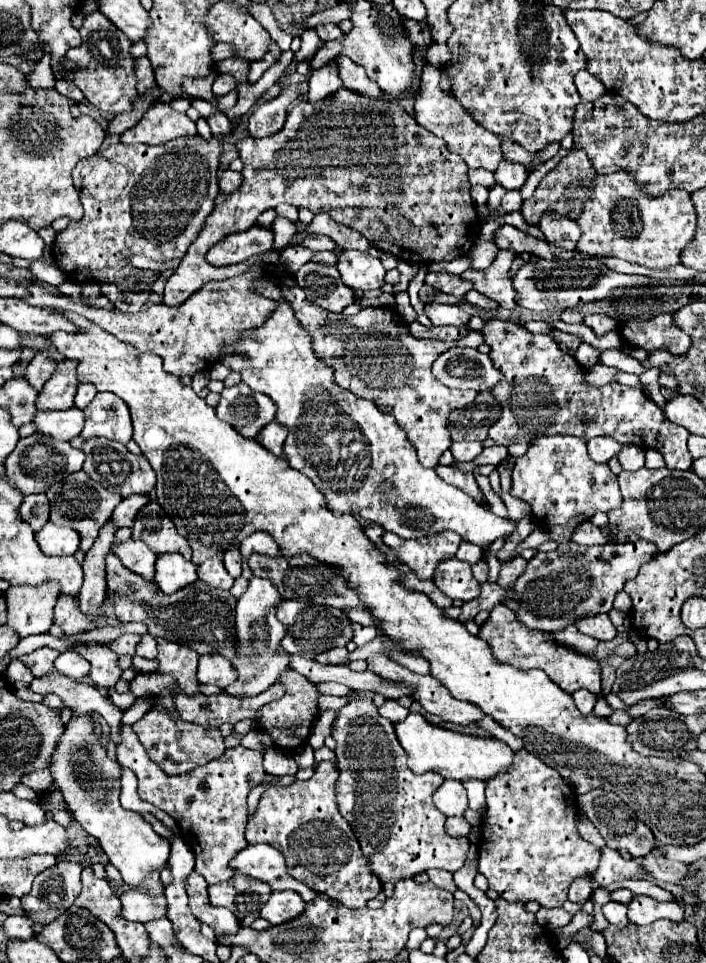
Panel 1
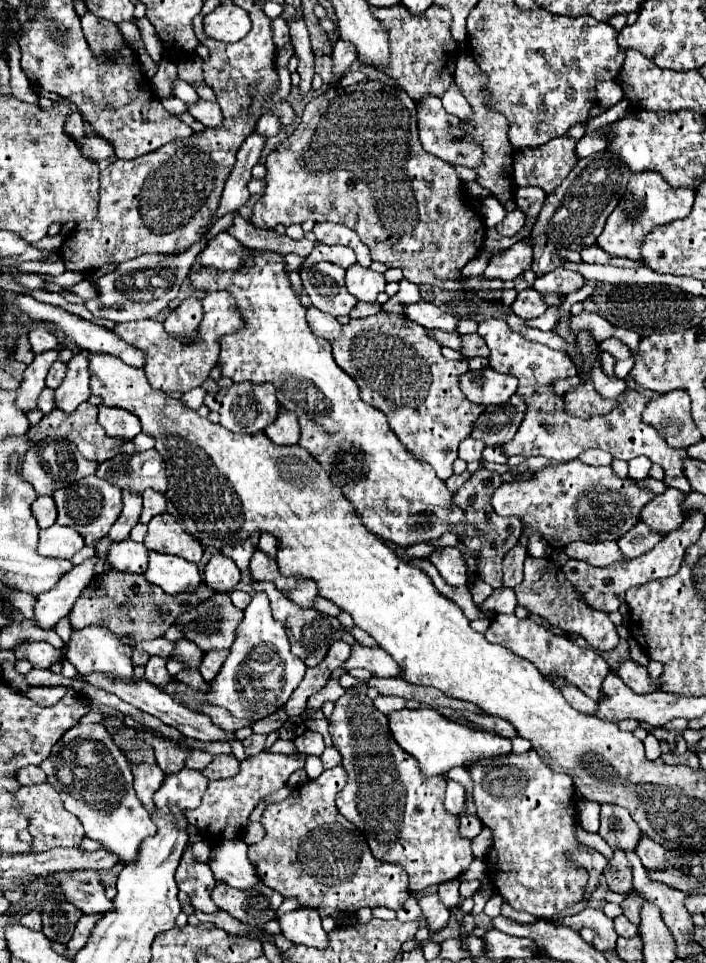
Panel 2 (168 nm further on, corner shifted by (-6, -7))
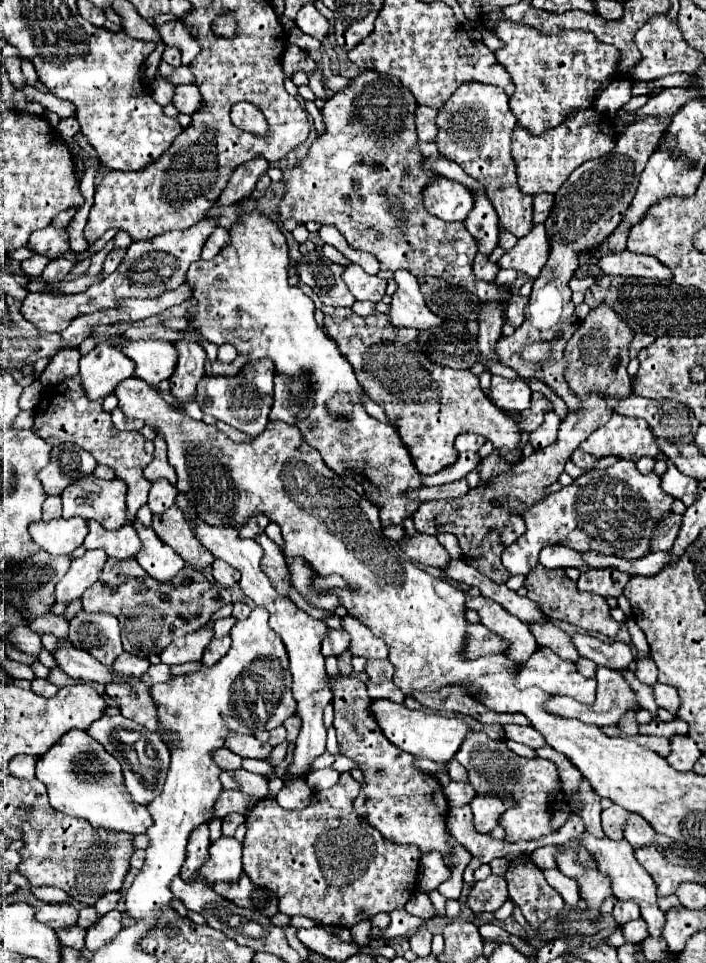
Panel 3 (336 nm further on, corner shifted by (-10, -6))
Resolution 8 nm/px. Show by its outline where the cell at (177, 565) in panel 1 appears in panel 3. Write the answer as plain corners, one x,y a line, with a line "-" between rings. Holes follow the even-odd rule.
137,522
133,528
137,530
143,542
143,550
139,552
139,558
135,558
139,566
153,580
171,582
185,568
185,560
179,554
175,554
171,548
167,548
151,528
143,528

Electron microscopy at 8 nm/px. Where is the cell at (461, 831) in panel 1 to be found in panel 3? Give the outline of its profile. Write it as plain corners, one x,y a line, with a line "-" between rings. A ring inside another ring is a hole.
475,796
471,802
473,808
473,824
475,830
481,834
491,832
497,826
497,818
503,810
509,808
509,800
501,802
499,798
487,798
487,796

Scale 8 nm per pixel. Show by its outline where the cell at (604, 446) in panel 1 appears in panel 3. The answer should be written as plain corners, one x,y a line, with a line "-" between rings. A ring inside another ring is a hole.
579,448
573,452
571,460
573,460
573,464
579,466
579,468
591,468
591,466
595,466
595,464
599,462
599,458
595,458
593,454
587,454
587,452
579,450

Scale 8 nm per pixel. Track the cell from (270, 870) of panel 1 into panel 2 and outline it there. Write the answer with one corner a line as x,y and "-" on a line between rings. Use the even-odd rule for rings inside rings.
229,839
227,843
219,843
219,847
213,847
209,867
215,879
229,887
249,889
259,883
257,871
247,859
247,845
241,839

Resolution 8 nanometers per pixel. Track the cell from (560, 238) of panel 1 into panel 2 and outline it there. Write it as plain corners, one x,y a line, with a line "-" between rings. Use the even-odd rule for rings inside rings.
597,245
585,247
581,251
581,257
583,257
585,263
601,263
601,265
615,265
615,267
641,267
641,263
635,263
633,259
623,259
623,257
607,255
607,251
603,251

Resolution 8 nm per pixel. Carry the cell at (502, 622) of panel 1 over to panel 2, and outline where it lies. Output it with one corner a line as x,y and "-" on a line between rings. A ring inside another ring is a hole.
497,615
489,629
485,631
485,639
489,643
499,643
503,647
507,647
511,653
515,653
517,657
523,657
527,661
531,661
539,671
551,675
553,671
557,671
559,675
563,675
569,683
577,685
585,695
589,695
591,699
599,699
601,695
601,683
607,677
607,673
611,671
611,667
607,665
607,661
591,651
591,649
581,649
577,647
571,639
563,639
557,637
549,631
543,631
541,625
527,621
527,619
517,619
515,615

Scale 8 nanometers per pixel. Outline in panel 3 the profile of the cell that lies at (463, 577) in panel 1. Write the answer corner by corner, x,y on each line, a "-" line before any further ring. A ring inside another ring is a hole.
419,534
415,538
405,536
405,540
399,542
399,546
413,562
419,562
423,566
445,568
451,562
449,552
437,542
435,536
427,536
427,534

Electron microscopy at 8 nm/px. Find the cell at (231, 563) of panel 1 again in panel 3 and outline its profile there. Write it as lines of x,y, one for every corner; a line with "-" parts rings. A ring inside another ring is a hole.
255,516
247,526
243,526
243,530
239,530
239,538
255,538
265,530
267,524
269,520
265,516

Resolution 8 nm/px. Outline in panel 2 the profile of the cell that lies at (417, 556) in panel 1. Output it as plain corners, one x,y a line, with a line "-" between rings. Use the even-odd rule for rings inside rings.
419,543
411,545
411,547
407,549
407,555
409,555
409,557
429,557
433,551
435,551
435,547
433,547
433,545

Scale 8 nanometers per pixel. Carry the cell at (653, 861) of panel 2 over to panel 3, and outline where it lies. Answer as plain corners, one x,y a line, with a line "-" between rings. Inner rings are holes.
631,814
631,822
627,824
625,840
633,848
645,848
645,846
651,846
651,842
655,842
655,830
651,830
649,822
639,818
637,814

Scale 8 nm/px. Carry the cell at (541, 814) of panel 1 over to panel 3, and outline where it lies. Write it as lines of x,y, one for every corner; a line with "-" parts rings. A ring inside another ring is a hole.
483,732
471,734
471,738
467,738
467,742
463,742
463,746
459,748
459,754
455,754
455,760
465,766
465,770
469,772
469,782
479,796
495,796
515,802
499,816
499,824
505,828
507,842
539,840
541,836
557,832
557,828
551,826
551,816
557,802
561,778
557,766
551,760
517,756
505,746
503,740
491,740

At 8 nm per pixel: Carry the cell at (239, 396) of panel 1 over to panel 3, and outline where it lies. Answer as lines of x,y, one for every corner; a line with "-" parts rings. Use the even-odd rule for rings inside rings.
251,362
251,366
243,366
241,372
231,378
205,376
197,384
197,402
205,414
227,422
247,436
257,436
269,422
269,410
273,404
273,378
275,368
271,362

